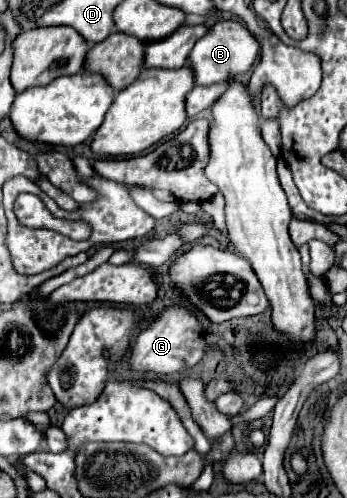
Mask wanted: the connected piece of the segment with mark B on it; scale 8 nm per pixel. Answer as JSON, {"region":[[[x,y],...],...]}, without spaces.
{"region":[[[217,21],[209,33],[205,37],[201,37],[195,47],[191,49],[189,57],[187,57],[187,65],[191,67],[193,71],[193,77],[195,77],[195,83],[197,85],[211,85],[211,83],[219,83],[219,81],[225,81],[227,75],[243,75],[247,73],[257,55],[259,55],[259,43],[257,39],[237,21]]]}

